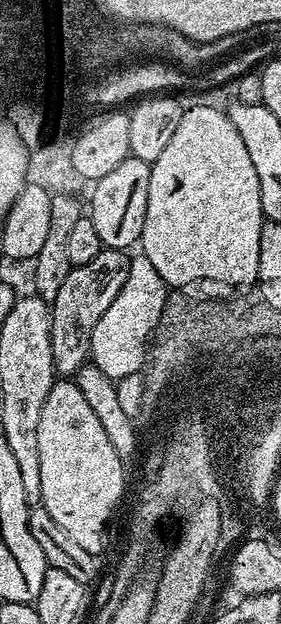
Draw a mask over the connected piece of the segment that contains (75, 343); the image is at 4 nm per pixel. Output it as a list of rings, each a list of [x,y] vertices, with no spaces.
[[[101,249],[98,257],[94,257],[86,265],[74,267],[66,281],[62,281],[58,297],[54,297],[50,302],[52,308],[50,345],[57,376],[75,376],[79,368],[89,362],[94,325],[102,321],[102,313],[110,309],[114,297],[118,297],[122,285],[126,285],[126,273],[130,273],[131,264],[132,259],[128,251]]]

